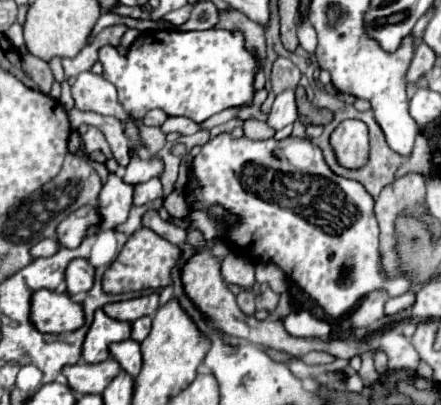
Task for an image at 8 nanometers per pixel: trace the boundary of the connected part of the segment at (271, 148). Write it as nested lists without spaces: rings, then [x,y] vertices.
[[[222,133],[202,145],[200,155],[194,159],[192,177],[200,181],[198,189],[188,193],[186,201],[190,207],[190,221],[198,229],[204,231],[206,239],[218,235],[218,227],[206,219],[206,215],[198,215],[198,207],[210,203],[222,203],[232,213],[240,215],[240,225],[234,227],[230,241],[236,251],[248,255],[252,261],[276,263],[288,279],[292,279],[310,299],[314,299],[328,317],[338,319],[348,315],[360,299],[378,287],[390,287],[386,279],[380,275],[378,267],[378,221],[374,217],[374,199],[364,189],[362,183],[344,179],[336,175],[324,161],[322,149],[314,145],[310,139],[286,137],[282,141],[276,139],[232,139],[228,133]]]

